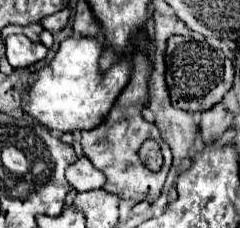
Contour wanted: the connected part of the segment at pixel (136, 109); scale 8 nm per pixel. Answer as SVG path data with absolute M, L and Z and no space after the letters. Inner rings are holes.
M146 34L138 36L136 50L132 54L134 60L132 60L130 82L126 84L126 88L122 90L122 94L114 102L112 110L108 112L108 118L100 126L96 126L94 130L84 130L82 132L82 148L84 148L84 154L94 162L94 166L106 176L106 184L102 186L102 190L108 190L110 194L116 194L118 198L130 198L130 200L136 200L136 202L146 200L146 202L152 204L160 196L160 190L164 186L166 174L168 174L170 164L172 164L172 154L170 154L168 144L160 138L158 128L154 124L146 122L140 116L140 110L148 102L148 78L150 78L150 72L152 72L152 60L148 56L150 46L152 44L150 44L150 38ZM148 138L152 138L160 144L160 150L162 150L162 156L164 156L164 164L158 172L148 170L140 162L140 156L138 156L140 146Z

